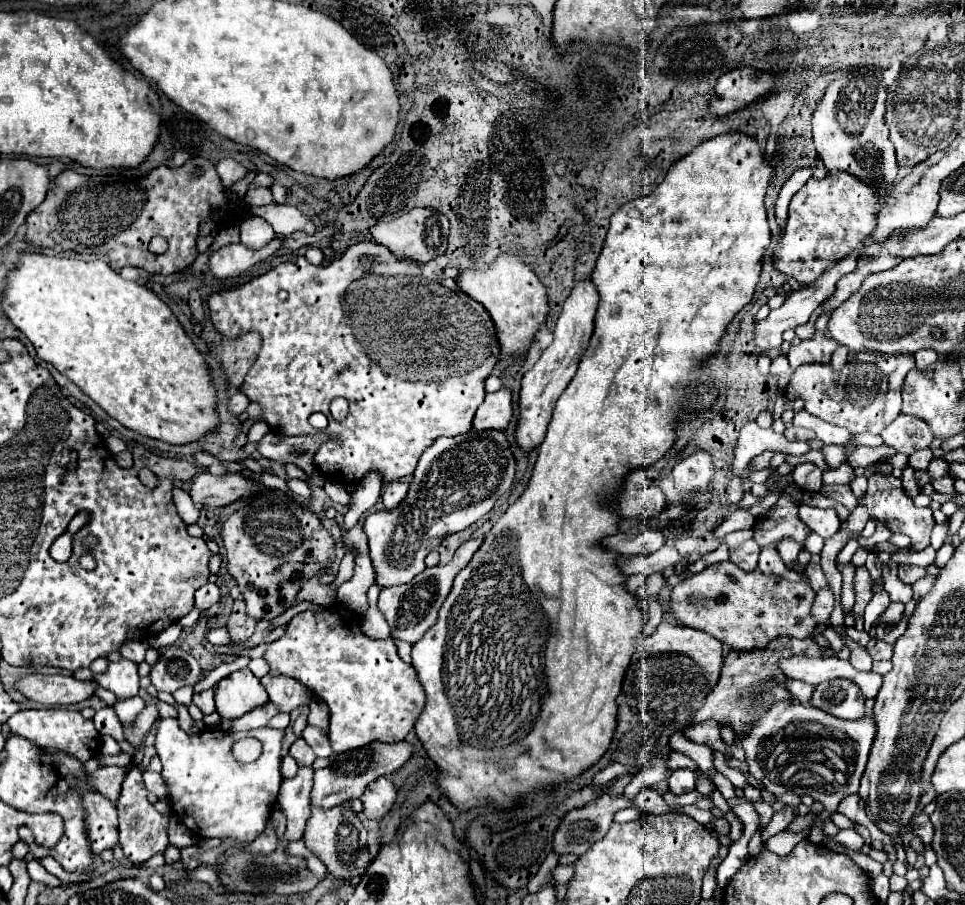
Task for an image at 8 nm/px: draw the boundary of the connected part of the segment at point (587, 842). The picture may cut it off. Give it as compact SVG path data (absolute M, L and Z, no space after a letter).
M603 791L593 803L583 809L567 813L561 827L555 833L555 851L557 853L577 853L583 855L595 841L599 841L611 825L613 815L629 807L633 801L621 797L611 797Z

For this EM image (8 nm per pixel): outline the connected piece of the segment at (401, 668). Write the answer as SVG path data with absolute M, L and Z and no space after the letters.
M337 605L321 611L303 611L291 619L287 631L281 639L273 641L265 651L265 661L269 663L269 675L277 677L293 677L303 683L313 695L329 707L331 717L331 733L329 741L335 753L345 753L351 749L365 747L373 741L381 743L399 743L405 741L409 731L415 727L423 707L425 707L425 691L417 681L417 673L411 665L403 663L397 655L397 647L393 639L375 641L363 635L361 631L361 615Z

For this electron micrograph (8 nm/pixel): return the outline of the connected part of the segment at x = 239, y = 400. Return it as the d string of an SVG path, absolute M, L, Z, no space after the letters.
M238 391L230 398L227 408L231 413L239 416L240 414L245 412L249 404L250 404L250 401L247 398L247 396L242 392Z

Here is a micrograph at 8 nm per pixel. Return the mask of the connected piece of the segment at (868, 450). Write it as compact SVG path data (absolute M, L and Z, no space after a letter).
M886 444L881 445L881 447L857 447L855 453L849 457L849 465L853 469L857 469L859 465L861 467L871 467L873 463L877 463L879 459L883 456L894 456L897 451L887 446Z

